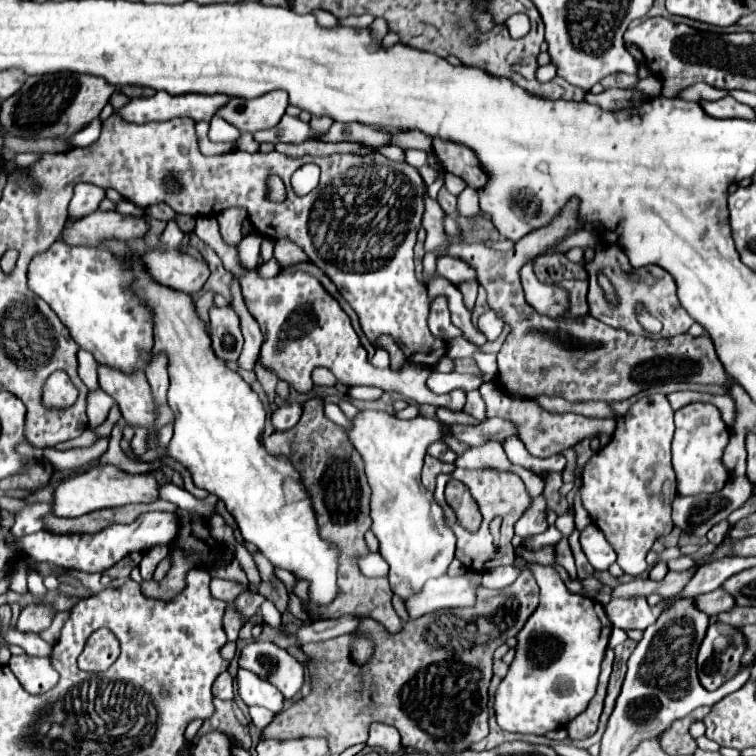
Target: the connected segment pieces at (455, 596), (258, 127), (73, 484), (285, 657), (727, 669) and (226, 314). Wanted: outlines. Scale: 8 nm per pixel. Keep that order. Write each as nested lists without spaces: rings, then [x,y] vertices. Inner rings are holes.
[[[440,577],[426,581],[424,589],[416,597],[408,597],[404,607],[410,619],[438,611],[438,609],[456,609],[472,605],[476,599],[476,587],[470,585],[468,577]]]
[[[272,91],[250,101],[232,97],[230,103],[218,111],[218,115],[240,131],[254,133],[274,127],[282,119],[286,107],[288,95],[284,91]]]
[[[94,467],[82,475],[64,479],[56,487],[52,513],[56,517],[80,517],[80,515],[106,509],[106,507],[120,507],[120,505],[130,505],[130,503],[152,503],[158,499],[158,487],[160,485],[150,473],[130,475],[116,467]]]
[[[272,641],[246,643],[240,651],[238,663],[240,667],[270,681],[286,699],[292,699],[304,681],[302,663],[298,663],[294,657],[290,657],[290,653]]]
[[[710,623],[696,659],[702,687],[714,691],[734,677],[744,651],[746,637],[740,629],[724,623]]]
[[[232,307],[210,309],[210,337],[214,353],[220,359],[238,361],[244,339],[240,333],[240,319]]]

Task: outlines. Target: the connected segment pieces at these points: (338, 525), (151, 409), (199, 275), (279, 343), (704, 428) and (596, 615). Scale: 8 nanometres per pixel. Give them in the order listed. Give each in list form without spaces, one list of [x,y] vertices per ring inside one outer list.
[[[312,397],[304,405],[304,413],[298,421],[298,425],[290,431],[272,433],[264,439],[264,447],[270,453],[276,453],[280,457],[288,457],[292,461],[294,469],[300,473],[300,479],[304,487],[308,489],[312,497],[312,509],[316,509],[316,521],[320,527],[320,537],[324,541],[332,541],[340,549],[340,565],[338,565],[338,585],[340,593],[336,595],[336,601],[326,607],[316,607],[308,601],[308,581],[296,579],[294,595],[298,595],[306,609],[310,609],[316,619],[338,619],[342,615],[368,615],[376,621],[380,621],[390,633],[398,633],[402,629],[402,621],[396,615],[392,607],[392,589],[388,585],[386,577],[364,577],[358,567],[358,559],[368,553],[364,533],[370,529],[370,487],[366,483],[364,475],[364,463],[358,451],[348,441],[344,429],[324,417],[324,401],[320,397]]]
[[[100,365],[98,375],[102,391],[118,403],[122,417],[128,425],[160,429],[162,425],[174,421],[174,415],[168,405],[160,409],[154,407],[150,385],[144,373],[116,373],[116,369]]]
[[[170,221],[166,231],[162,233],[160,245],[144,255],[144,263],[148,273],[162,285],[168,285],[172,289],[184,291],[184,293],[198,293],[210,271],[204,261],[196,261],[190,255],[182,255],[178,251],[178,245],[182,241],[184,233],[180,227]]]
[[[197,217],[194,233],[212,249],[218,253],[224,267],[240,277],[242,283],[242,295],[246,301],[246,307],[250,315],[258,321],[260,331],[264,335],[264,343],[260,347],[258,363],[272,371],[278,381],[288,383],[298,393],[310,393],[312,391],[312,371],[316,367],[326,367],[334,373],[334,377],[344,383],[346,387],[354,385],[372,385],[380,387],[382,391],[394,391],[402,397],[408,397],[416,401],[418,405],[430,403],[434,407],[446,407],[452,411],[462,411],[466,403],[466,393],[460,389],[454,389],[446,395],[436,395],[426,387],[428,373],[432,367],[416,365],[406,361],[400,371],[376,369],[370,365],[366,357],[366,349],[362,347],[356,331],[352,329],[350,317],[342,311],[338,301],[308,273],[304,271],[292,271],[282,273],[270,279],[262,279],[256,269],[246,271],[238,263],[236,247],[230,247],[220,237],[219,223],[214,217]]]
[[[690,403],[674,413],[676,433],[672,441],[672,465],[678,479],[680,495],[714,493],[728,481],[728,469],[724,469],[722,453],[730,439],[730,429],[722,421],[718,407],[712,403]]]
[[[530,563],[528,569],[534,573],[534,579],[540,585],[540,605],[518,633],[516,657],[508,669],[508,675],[502,679],[494,695],[494,713],[498,725],[504,731],[544,735],[548,731],[566,727],[578,713],[582,713],[588,707],[590,699],[596,693],[600,663],[608,647],[612,623],[608,621],[604,607],[596,599],[570,593],[556,569],[536,563]]]

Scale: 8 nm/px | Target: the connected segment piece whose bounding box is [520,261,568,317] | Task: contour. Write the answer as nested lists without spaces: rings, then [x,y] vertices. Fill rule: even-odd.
[[[528,261],[520,269],[522,287],[526,293],[526,301],[540,313],[548,317],[560,317],[568,309],[568,293],[564,289],[556,289],[554,285],[544,285],[538,281],[532,269],[532,261]]]

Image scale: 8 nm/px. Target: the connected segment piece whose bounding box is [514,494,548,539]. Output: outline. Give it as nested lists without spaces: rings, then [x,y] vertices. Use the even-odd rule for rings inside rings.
[[[542,495],[532,500],[532,505],[526,509],[526,513],[516,521],[514,529],[518,537],[530,537],[530,535],[538,535],[544,533],[544,529],[548,529],[546,523],[546,500]]]

